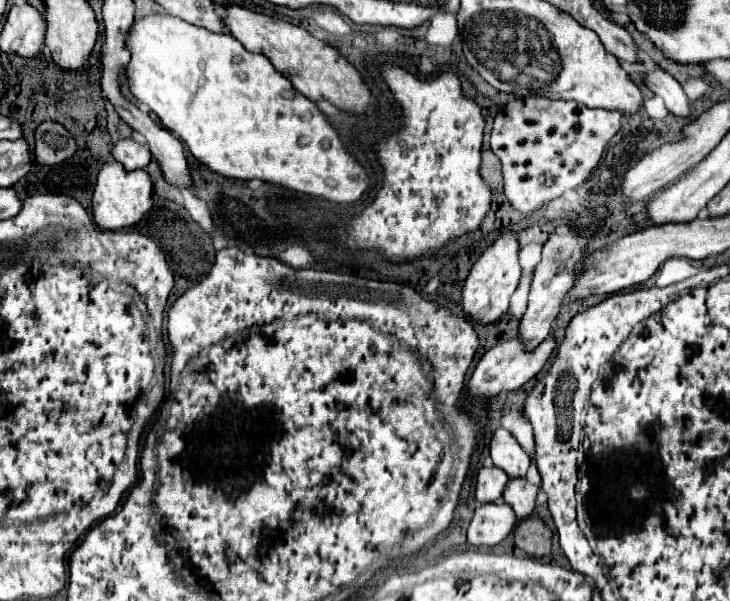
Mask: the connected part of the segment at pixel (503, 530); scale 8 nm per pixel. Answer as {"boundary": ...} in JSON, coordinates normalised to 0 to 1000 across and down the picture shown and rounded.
{"boundary":[[[692,835],[659,839],[651,845],[648,865],[640,879],[640,899],[648,908],[678,908],[697,892],[708,862]]]}

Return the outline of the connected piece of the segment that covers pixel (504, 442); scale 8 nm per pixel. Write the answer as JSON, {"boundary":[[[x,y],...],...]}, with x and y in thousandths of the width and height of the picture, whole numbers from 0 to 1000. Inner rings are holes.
{"boundary":[[[681,712],[675,719],[670,752],[673,752],[675,772],[681,779],[692,782],[697,789],[697,795],[719,792],[719,785],[727,772],[727,762],[722,759],[722,752],[711,742],[711,735],[703,729],[703,722],[695,719],[692,712]]]}

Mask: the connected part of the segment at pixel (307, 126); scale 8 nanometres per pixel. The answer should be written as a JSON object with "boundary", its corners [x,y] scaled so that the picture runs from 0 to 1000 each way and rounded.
{"boundary":[[[232,23],[185,33],[171,60],[179,103],[168,113],[179,156],[215,190],[221,206],[248,230],[262,256],[292,286],[327,300],[363,300],[396,316],[429,323],[462,339],[481,339],[505,313],[503,286],[470,246],[440,183],[415,163],[358,90],[344,90],[316,57],[297,57]]]}

